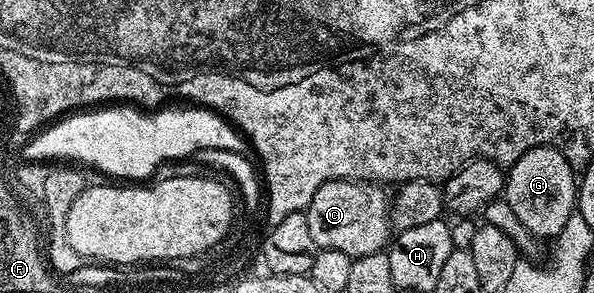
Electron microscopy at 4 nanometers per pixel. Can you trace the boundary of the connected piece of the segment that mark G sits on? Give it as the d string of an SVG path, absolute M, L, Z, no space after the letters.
M531 148L507 169L502 198L510 206L510 210L514 210L514 214L518 214L518 222L522 222L522 226L526 226L526 230L530 230L533 236L555 238L560 235L562 226L566 226L566 222L570 222L570 218L578 208L578 184L576 188L575 175L577 176L577 173L571 162L557 148Z

